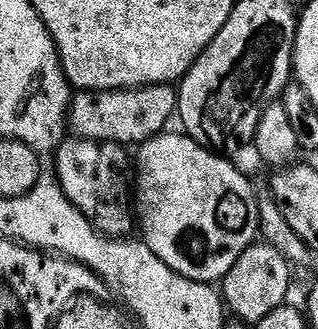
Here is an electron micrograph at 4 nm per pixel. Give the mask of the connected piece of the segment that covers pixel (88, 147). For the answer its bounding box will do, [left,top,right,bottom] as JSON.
[53,138,136,238]

